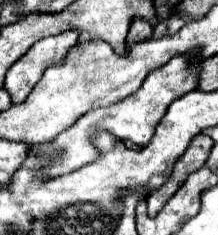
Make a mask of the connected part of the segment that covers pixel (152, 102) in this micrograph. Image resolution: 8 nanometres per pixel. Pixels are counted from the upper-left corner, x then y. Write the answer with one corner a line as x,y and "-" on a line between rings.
172,58
172,62
168,62
166,66
148,74
148,78
140,86
140,90
136,90
136,94
130,94
128,98
124,98
112,106
102,106
102,108
90,110
80,120
76,120
76,124
72,124
68,130
60,132
52,142
30,144
30,152
40,162
44,162
36,174
44,180
48,180
48,178
52,180
52,178
64,176
68,172
74,172
84,164
94,162
100,156
100,150
94,146
94,138
92,138
96,132
108,132
108,134
116,136
116,140
130,140
138,146
148,144
150,138
154,136
156,124
166,114
172,100
176,100
196,88
196,80
198,80
196,78
196,64
198,62
188,64
186,58

